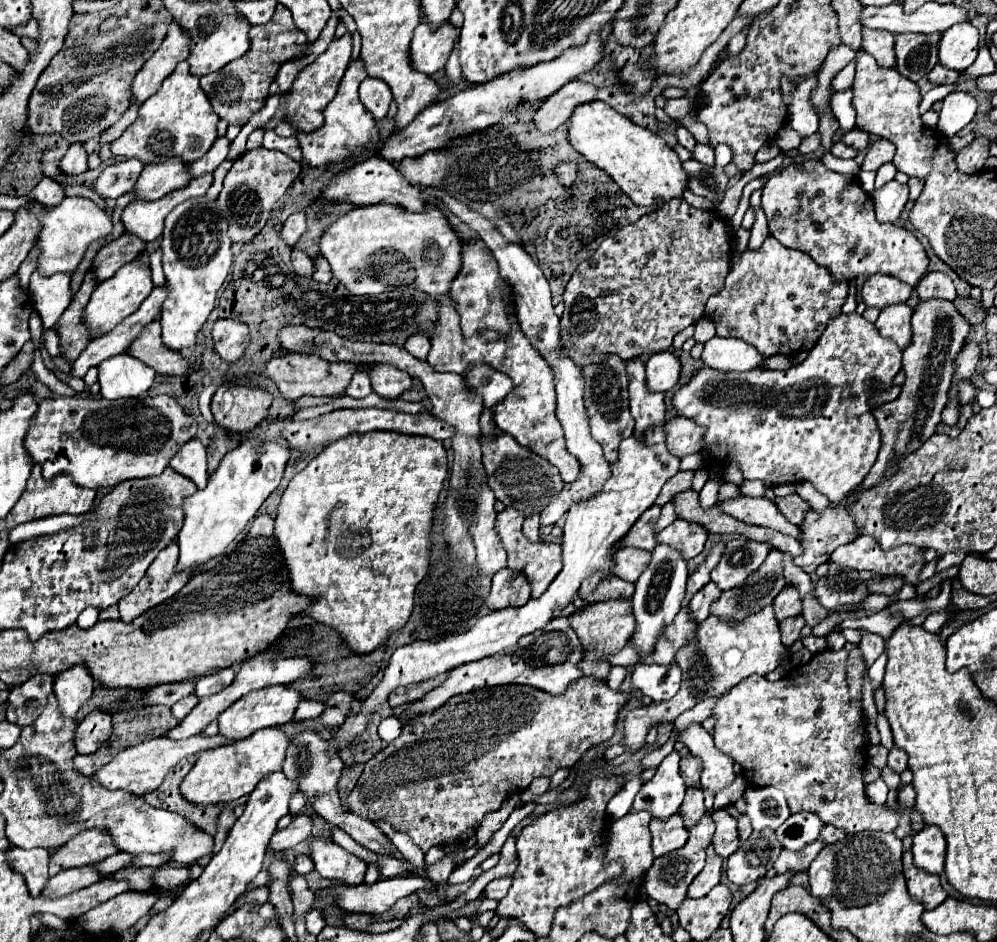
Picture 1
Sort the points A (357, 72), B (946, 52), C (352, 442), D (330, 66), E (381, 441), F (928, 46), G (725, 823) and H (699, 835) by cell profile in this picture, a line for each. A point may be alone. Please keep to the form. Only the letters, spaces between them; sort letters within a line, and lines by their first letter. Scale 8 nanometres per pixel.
A
B
C E
D
F
G
H

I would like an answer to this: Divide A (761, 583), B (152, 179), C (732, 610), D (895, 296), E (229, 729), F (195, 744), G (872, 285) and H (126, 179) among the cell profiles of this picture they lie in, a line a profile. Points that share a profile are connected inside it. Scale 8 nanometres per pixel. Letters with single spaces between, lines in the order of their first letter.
A C
B
D G
E
F
H

